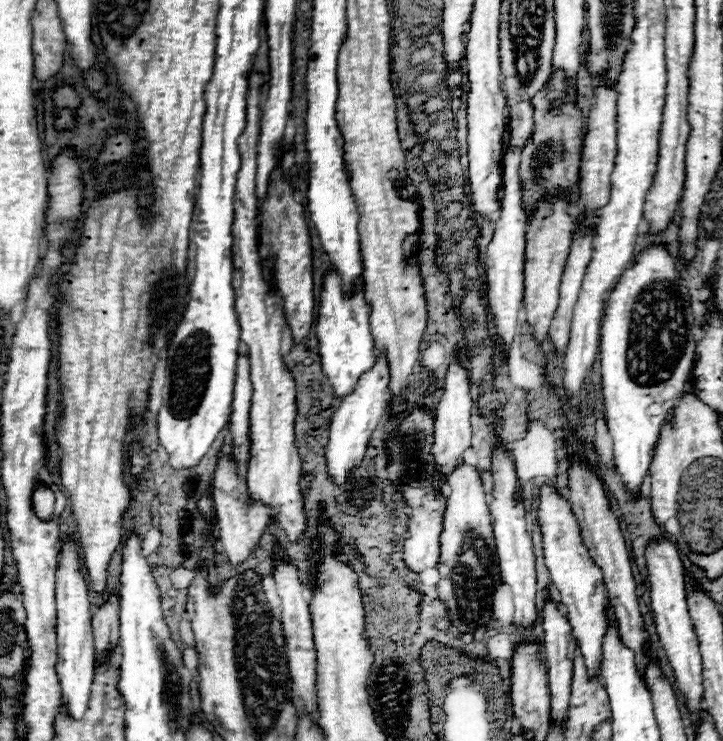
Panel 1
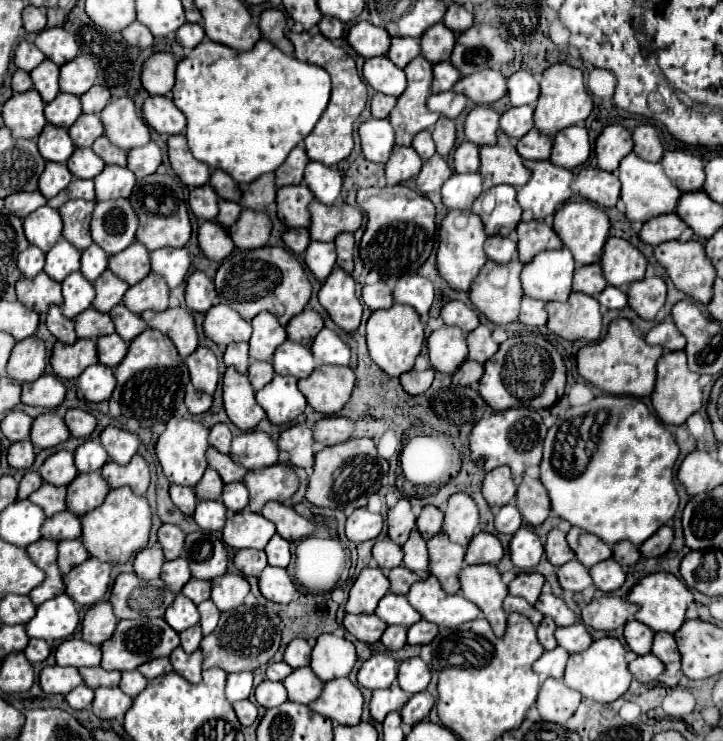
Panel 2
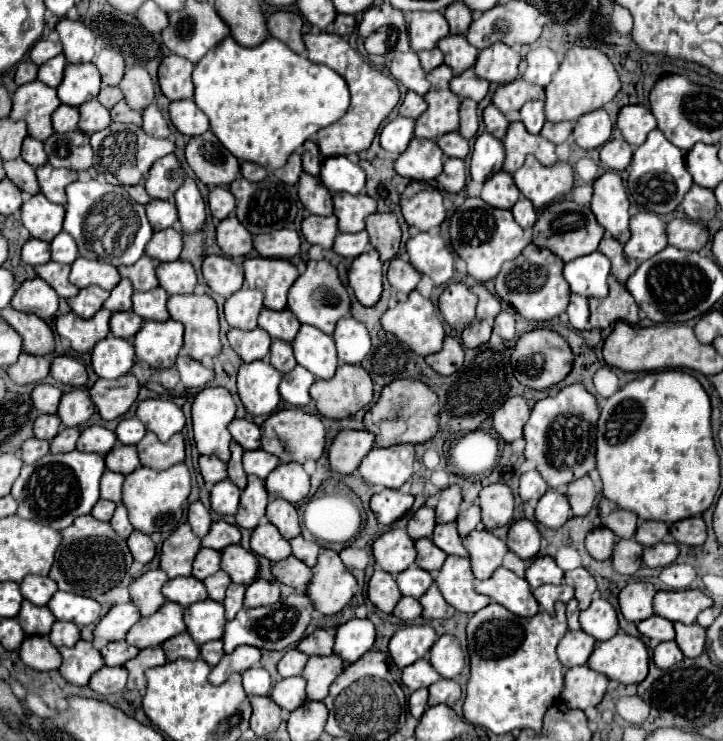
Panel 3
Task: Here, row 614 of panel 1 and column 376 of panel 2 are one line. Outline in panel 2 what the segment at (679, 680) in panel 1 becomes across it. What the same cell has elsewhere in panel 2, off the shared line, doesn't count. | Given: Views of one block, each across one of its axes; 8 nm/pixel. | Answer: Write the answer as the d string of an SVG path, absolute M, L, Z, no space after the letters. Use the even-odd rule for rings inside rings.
M378 652L370 660L366 660L358 670L358 684L368 690L388 688L390 684L394 684L396 674L398 674L396 660L390 654Z

